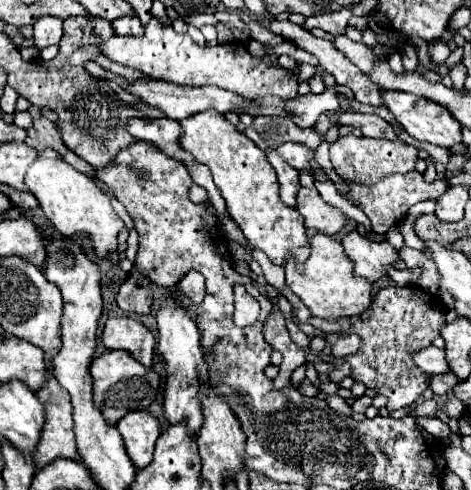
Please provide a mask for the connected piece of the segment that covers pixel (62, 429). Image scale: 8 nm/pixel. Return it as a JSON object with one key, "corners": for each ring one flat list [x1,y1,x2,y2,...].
{"corners":[[49,377,49,381,37,391,37,399,45,405,47,413,41,441,33,453,37,469,43,469,59,457,81,461,73,431,73,409,69,393,65,393,65,389,61,389,61,385]]}

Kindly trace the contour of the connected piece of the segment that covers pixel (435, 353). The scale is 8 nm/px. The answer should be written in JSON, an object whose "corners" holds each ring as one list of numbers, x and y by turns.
{"corners":[[431,345,427,349,421,349,419,353,413,355,413,361,419,369,423,369,425,373,429,375,443,375,443,373,449,373,449,365,445,361,445,351]]}

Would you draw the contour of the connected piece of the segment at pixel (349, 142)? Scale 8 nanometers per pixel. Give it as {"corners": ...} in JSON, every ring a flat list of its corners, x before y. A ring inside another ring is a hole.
{"corners":[[353,133,339,137,337,143,333,143,329,149,330,161,333,167,343,179,347,181,359,181,365,185,371,185,379,181,379,177,387,173,407,173,415,169,417,161,417,149,413,145,407,145,399,139,369,139,369,137,357,137]]}

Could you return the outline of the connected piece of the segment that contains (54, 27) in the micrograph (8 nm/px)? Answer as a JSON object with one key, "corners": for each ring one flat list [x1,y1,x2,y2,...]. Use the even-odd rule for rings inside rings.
{"corners":[[39,17,33,25,33,39,35,47,49,47,57,45,61,39,61,19,59,17]]}

